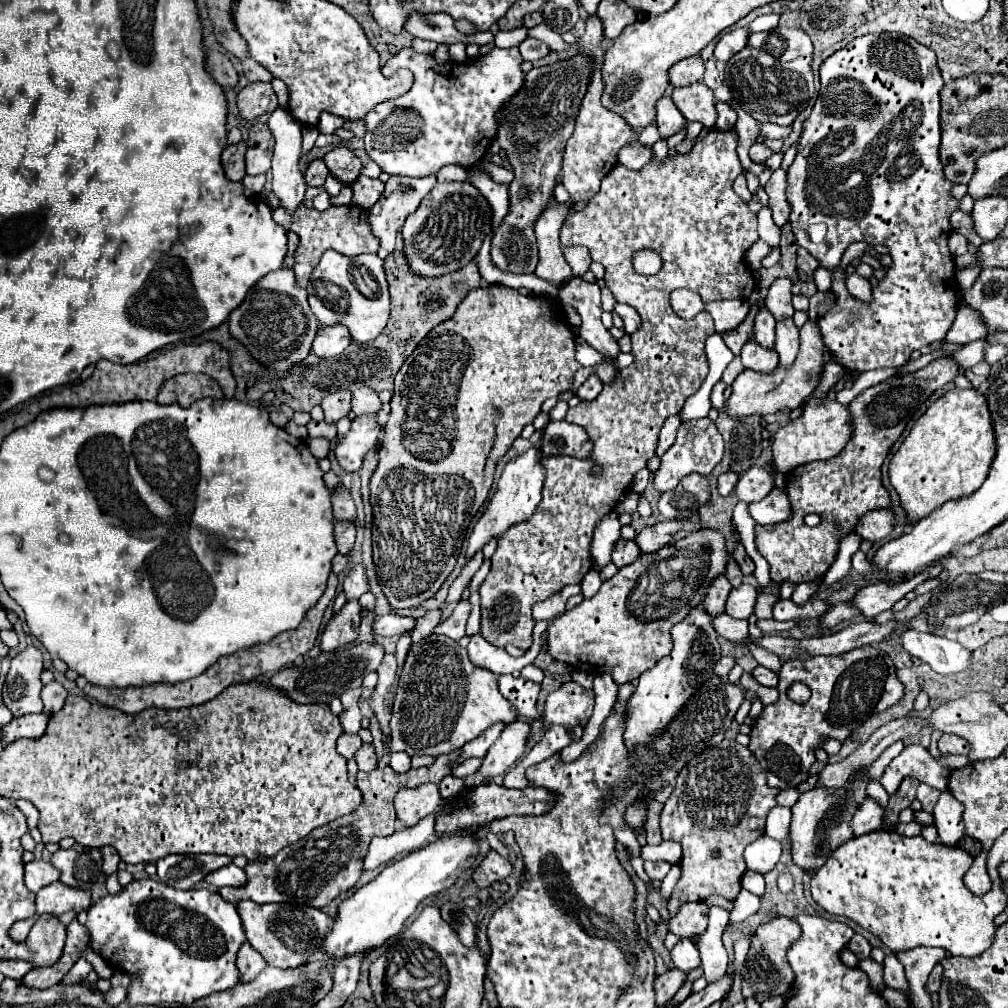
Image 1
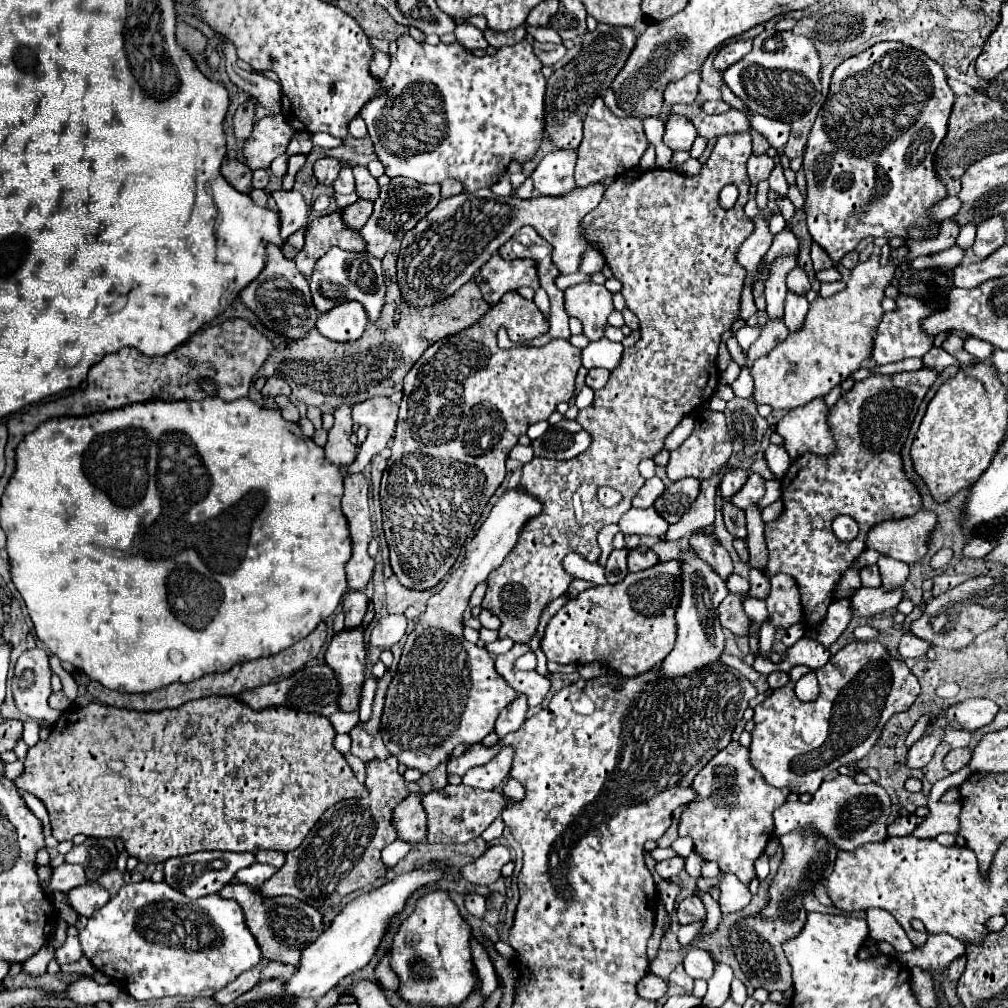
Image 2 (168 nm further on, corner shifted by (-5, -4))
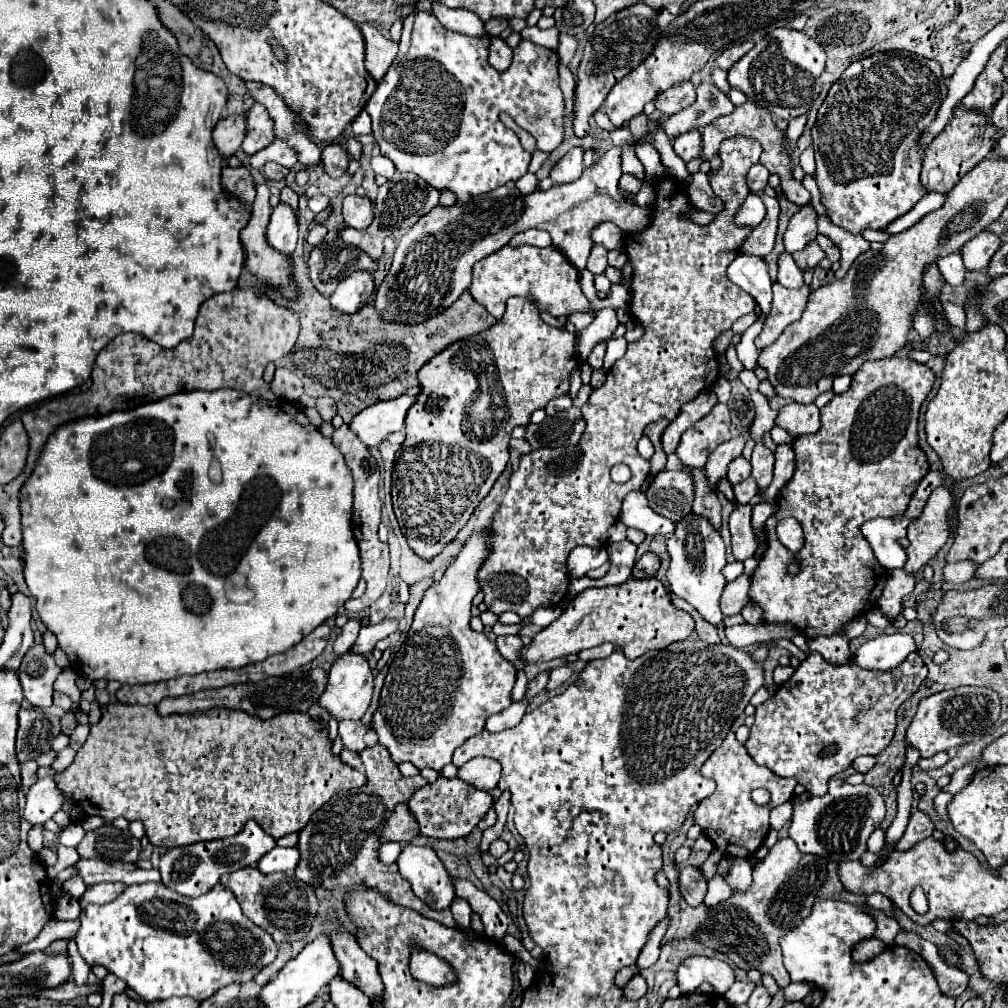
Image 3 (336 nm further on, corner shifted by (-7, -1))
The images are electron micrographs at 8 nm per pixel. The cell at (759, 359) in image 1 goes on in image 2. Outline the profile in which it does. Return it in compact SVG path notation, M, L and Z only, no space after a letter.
M767 318L765 326L761 326L761 336L749 348L749 354L747 354L749 362L755 362L757 358L769 354L787 336L789 336L789 328L785 326L783 318Z

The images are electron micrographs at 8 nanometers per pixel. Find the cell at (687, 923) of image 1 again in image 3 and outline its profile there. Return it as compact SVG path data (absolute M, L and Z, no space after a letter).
M685 867L679 873L679 887L681 887L681 895L683 899L691 905L697 907L703 903L703 897L707 893L707 883L701 877L697 867Z

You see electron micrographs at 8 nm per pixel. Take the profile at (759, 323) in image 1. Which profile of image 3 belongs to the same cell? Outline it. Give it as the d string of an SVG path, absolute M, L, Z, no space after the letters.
M803 205L789 221L789 227L783 235L785 251L797 253L807 247L817 237L817 225L815 225L815 209L811 205Z

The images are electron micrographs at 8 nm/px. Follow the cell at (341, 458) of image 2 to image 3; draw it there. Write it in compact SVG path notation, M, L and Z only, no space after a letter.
M341 425L339 429L335 429L333 433L333 445L343 453L345 457L345 465L351 469L353 473L353 481L355 481L355 491L353 491L353 533L357 535L357 545L359 545L359 551L361 551L361 575L363 579L367 581L367 589L365 593L355 599L355 601L347 601L345 603L345 609L349 613L355 613L355 611L361 611L361 609L367 609L369 605L373 605L385 591L385 585L387 585L387 571L389 571L389 549L385 543L379 541L377 537L377 527L381 523L381 501L379 501L379 495L377 495L377 485L379 485L379 479L381 479L381 473L377 469L377 463L375 459L369 455L367 447L359 441L359 437L349 429L349 425Z

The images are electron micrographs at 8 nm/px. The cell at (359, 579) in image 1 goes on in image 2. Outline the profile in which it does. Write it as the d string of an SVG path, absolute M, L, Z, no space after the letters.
M349 590L345 600L343 600L343 614L345 614L345 628L357 628L363 622L365 610L367 610L367 602L369 598L365 596L365 592L359 590Z

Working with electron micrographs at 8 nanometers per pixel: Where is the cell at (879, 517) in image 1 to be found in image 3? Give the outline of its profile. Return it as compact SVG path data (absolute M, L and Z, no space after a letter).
M937 487L923 513L907 527L907 563L905 569L915 573L921 569L947 541L949 537L949 509L953 507L953 497L945 487Z

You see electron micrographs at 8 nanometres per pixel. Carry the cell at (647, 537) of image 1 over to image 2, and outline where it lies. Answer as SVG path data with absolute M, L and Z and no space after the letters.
M725 466L725 470L721 470L721 474L717 474L717 478L705 478L705 482L701 482L699 496L693 502L691 510L677 524L669 526L665 540L679 540L681 536L687 536L699 528L713 524L713 520L715 520L715 492L717 492L717 486L725 472L727 472L727 466Z

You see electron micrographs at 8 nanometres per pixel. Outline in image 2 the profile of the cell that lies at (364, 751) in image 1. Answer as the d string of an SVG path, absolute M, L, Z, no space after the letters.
M355 726L355 728L351 728L349 736L351 736L351 754L361 758L363 762L369 762L369 760L375 758L371 734L367 734L361 726Z

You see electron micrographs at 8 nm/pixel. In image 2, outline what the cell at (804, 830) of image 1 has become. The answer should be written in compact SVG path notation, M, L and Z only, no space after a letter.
M791 832L781 836L779 842L783 846L783 860L769 886L769 904L757 916L741 918L737 924L733 924L729 934L731 948L741 964L743 974L755 988L765 988L767 992L785 992L791 988L791 966L783 954L781 944L789 938L795 938L803 930L807 918L803 896L827 876L827 870L833 870L835 856L839 852L825 838L817 838L817 834Z

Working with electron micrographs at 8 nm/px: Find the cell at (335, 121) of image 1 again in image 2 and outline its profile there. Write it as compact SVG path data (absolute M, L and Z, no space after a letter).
M355 116L355 118L351 120L351 124L349 124L349 134L351 134L353 138L365 138L365 136L367 136L367 126L365 126L365 122L363 122L361 116Z

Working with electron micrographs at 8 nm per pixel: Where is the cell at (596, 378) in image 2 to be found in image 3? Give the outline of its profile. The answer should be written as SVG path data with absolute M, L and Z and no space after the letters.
M599 343L599 347L595 347L595 351L591 351L587 363L593 369L601 369L603 367L603 355L605 355L605 343Z

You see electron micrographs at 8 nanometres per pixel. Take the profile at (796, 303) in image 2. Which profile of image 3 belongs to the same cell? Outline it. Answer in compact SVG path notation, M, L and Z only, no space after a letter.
M783 253L779 257L777 283L781 283L787 289L799 289L799 287L803 287L803 273L799 273L799 267L795 267L793 257L787 255L787 253Z

